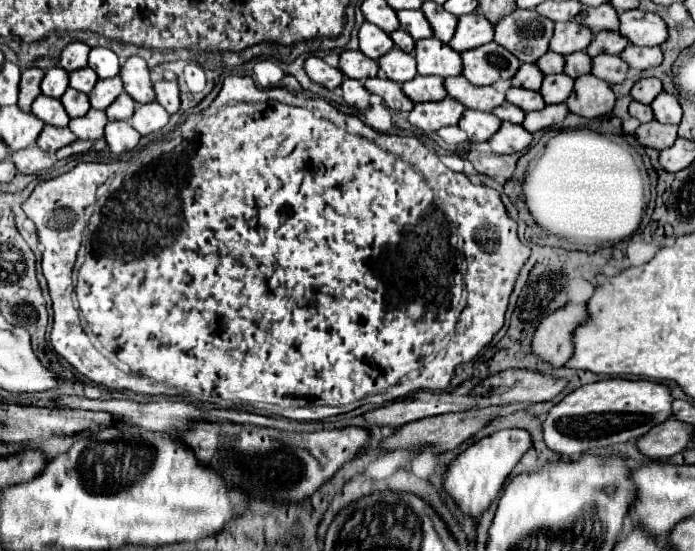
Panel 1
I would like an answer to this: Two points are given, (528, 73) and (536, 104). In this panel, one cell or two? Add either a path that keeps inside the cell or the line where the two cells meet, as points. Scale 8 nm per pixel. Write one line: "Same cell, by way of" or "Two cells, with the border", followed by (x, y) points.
Two cells, with the border (512, 87), (540, 91)

